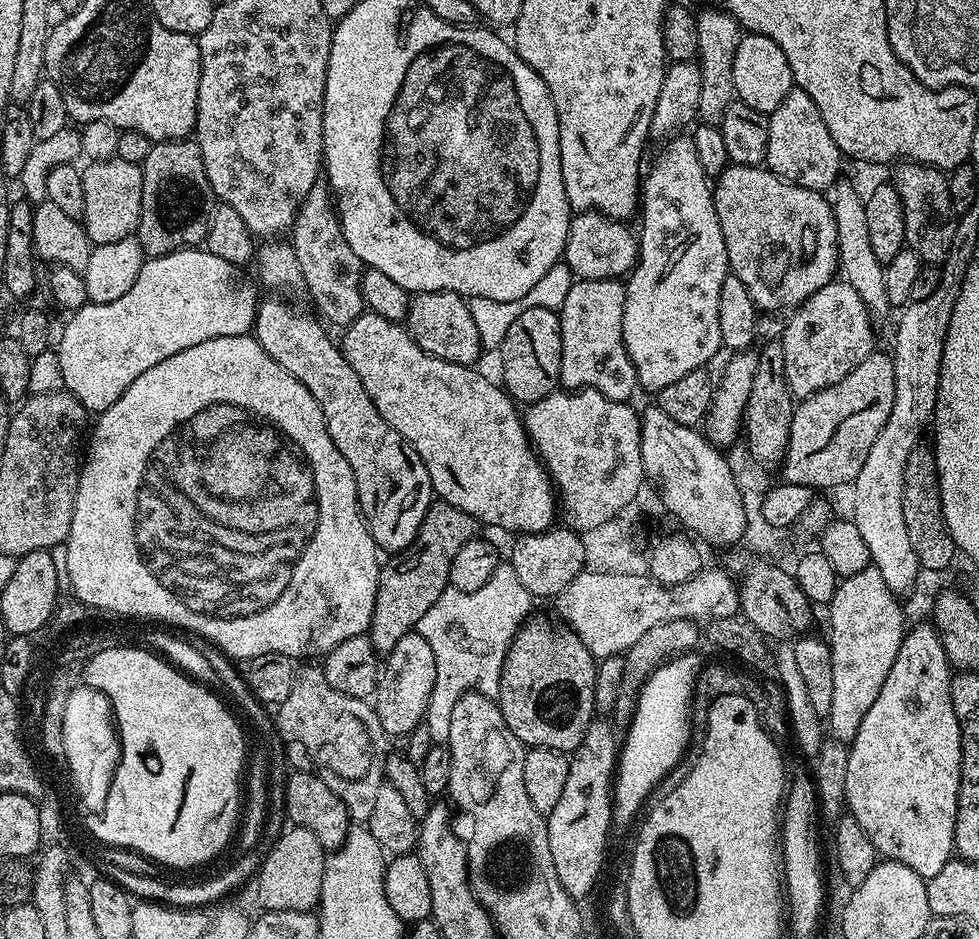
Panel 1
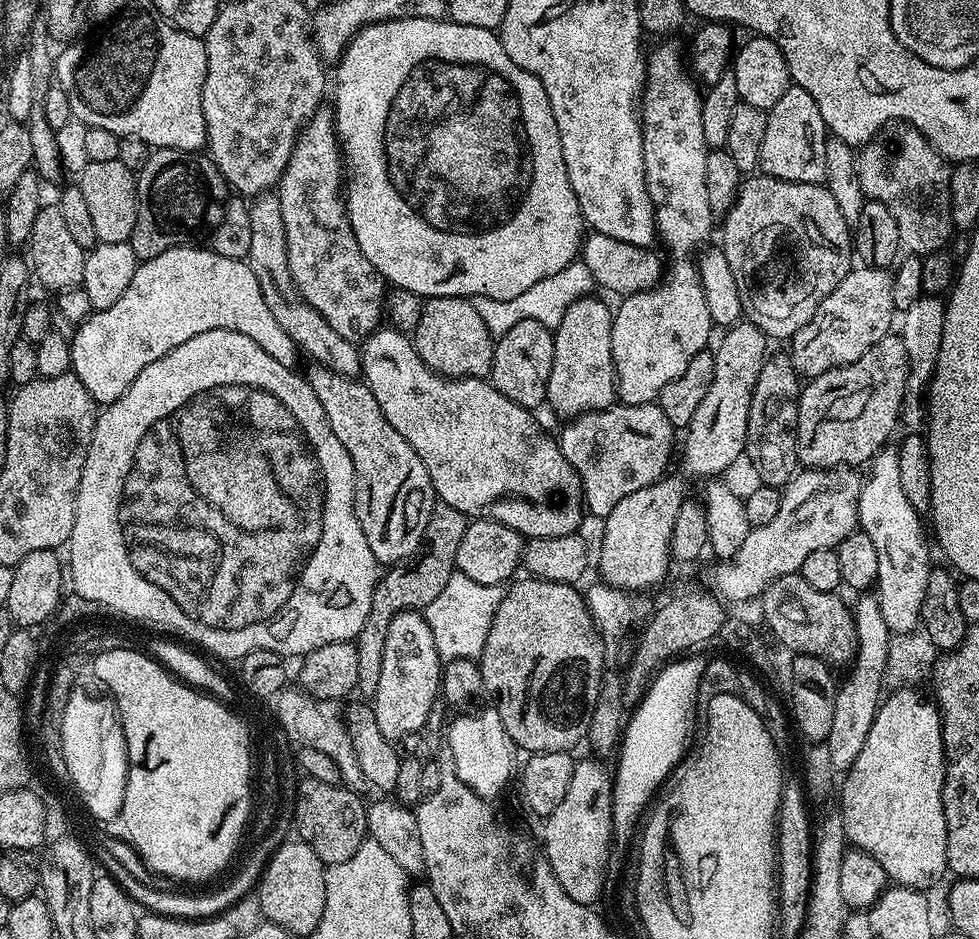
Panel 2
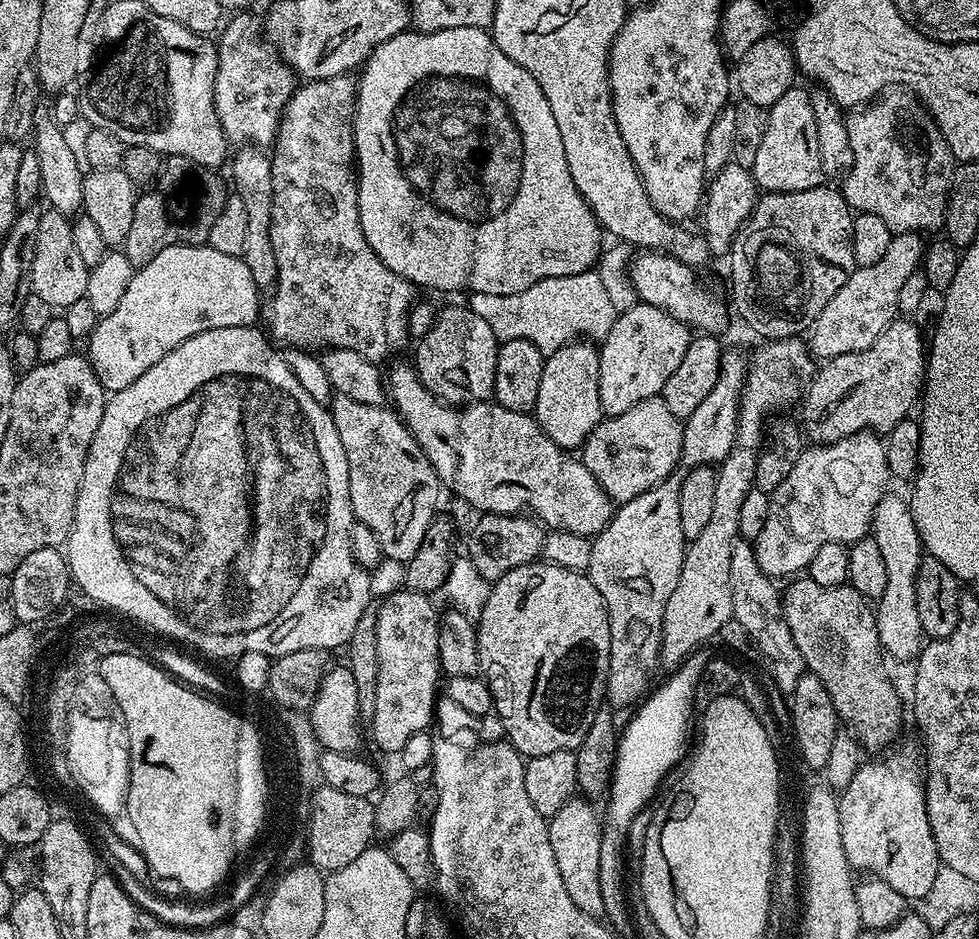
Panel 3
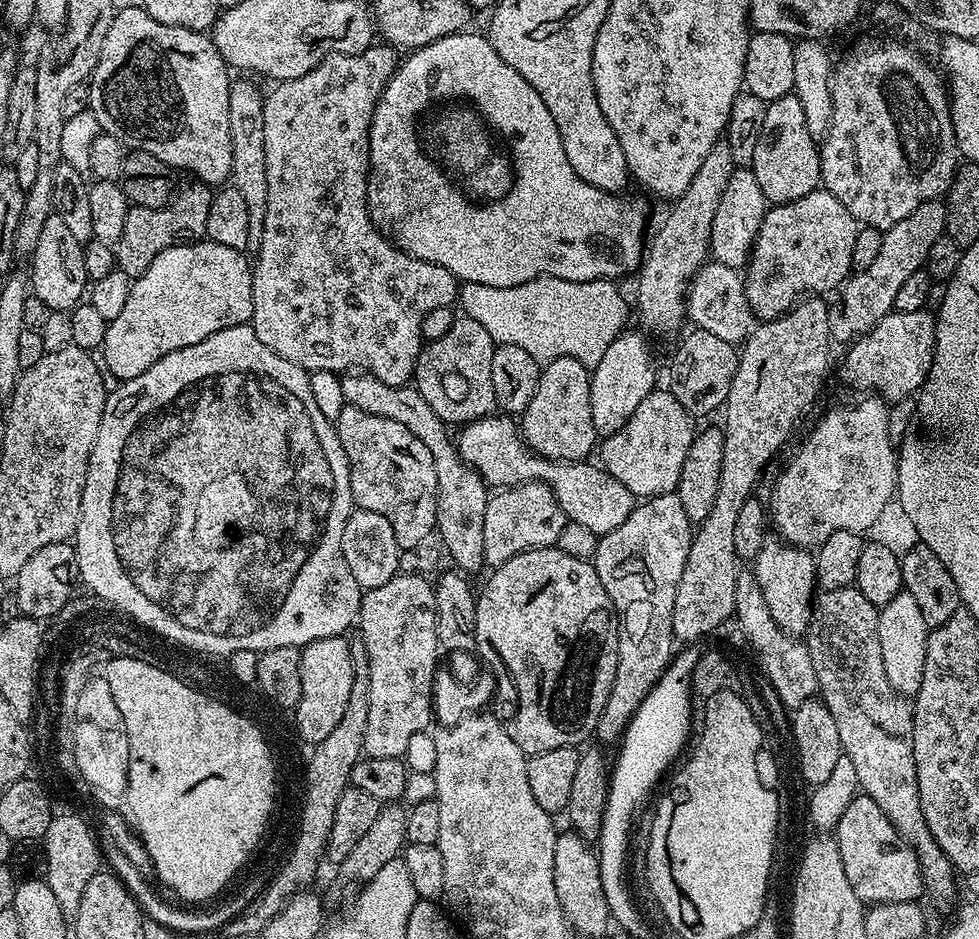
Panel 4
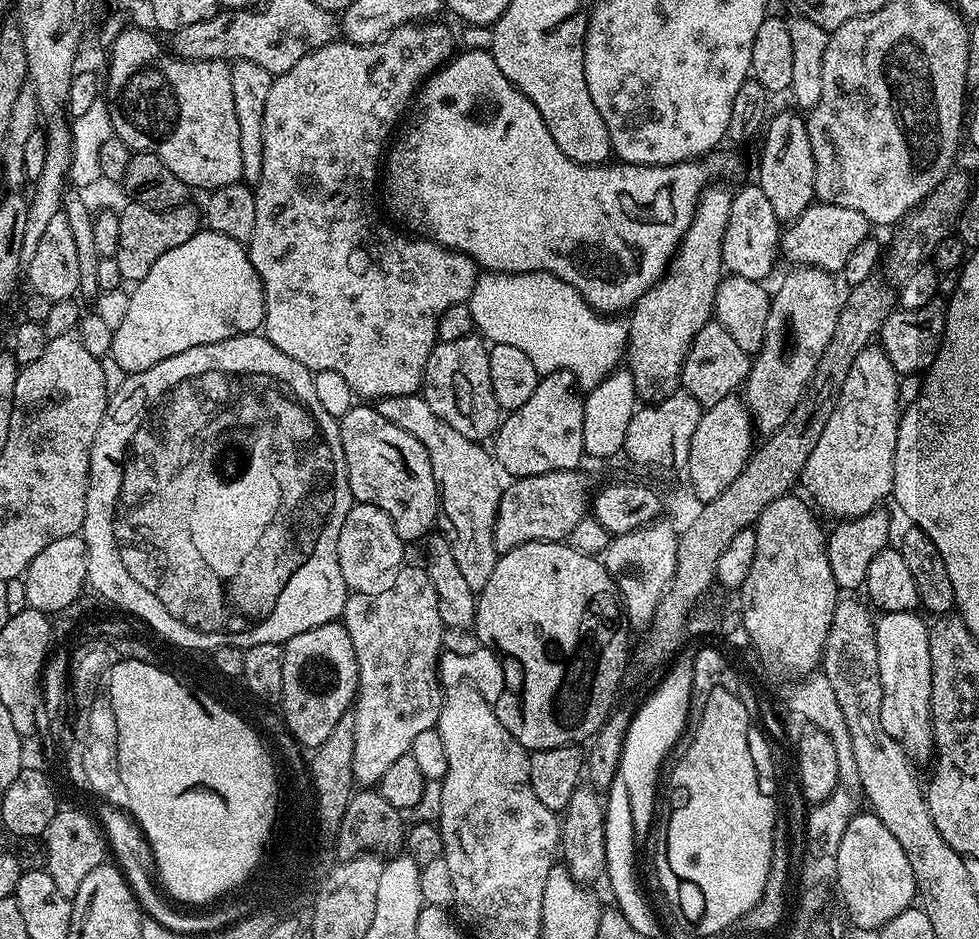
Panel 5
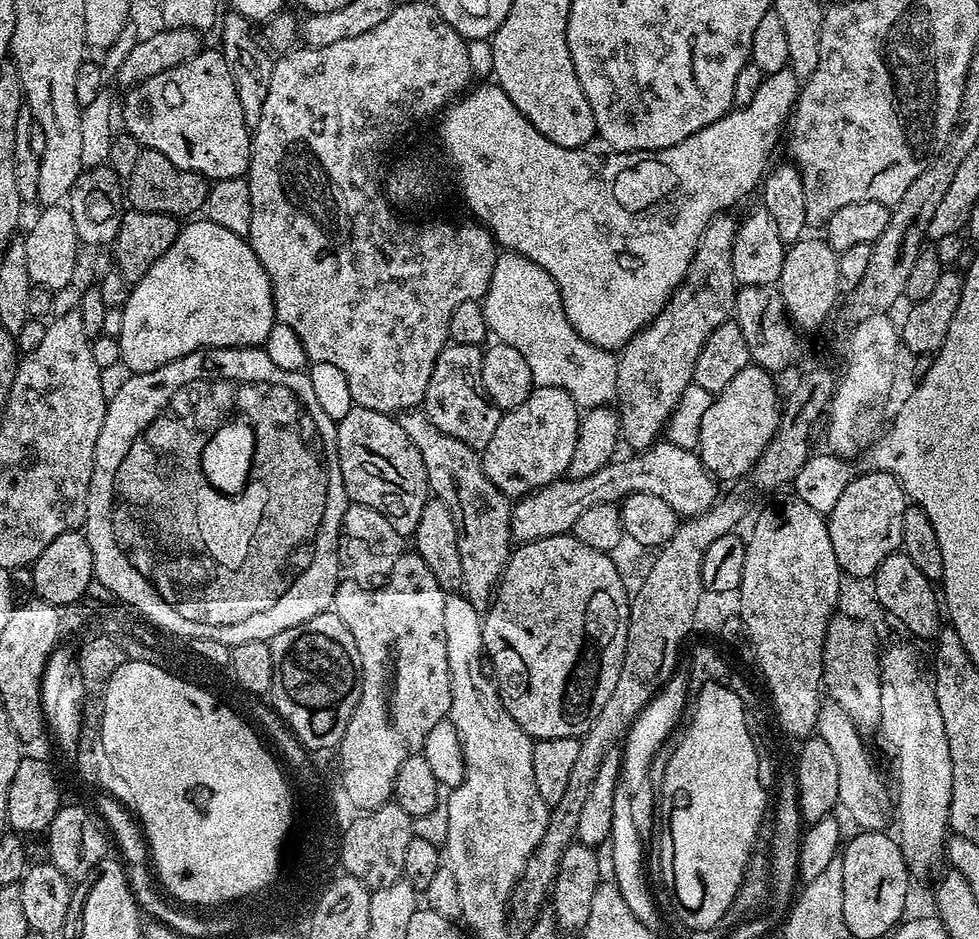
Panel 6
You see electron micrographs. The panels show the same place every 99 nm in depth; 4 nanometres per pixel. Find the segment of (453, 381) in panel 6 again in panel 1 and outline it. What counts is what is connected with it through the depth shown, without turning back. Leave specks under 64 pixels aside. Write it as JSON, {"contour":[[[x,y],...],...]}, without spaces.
{"contour":[[[417,292],[411,297],[408,306],[408,319],[406,321],[408,333],[422,346],[424,352],[432,356],[442,358],[446,362],[455,364],[475,365],[476,359],[482,355],[480,339],[478,338],[478,326],[474,323],[474,317],[470,314],[470,306],[467,299],[456,292]]]}

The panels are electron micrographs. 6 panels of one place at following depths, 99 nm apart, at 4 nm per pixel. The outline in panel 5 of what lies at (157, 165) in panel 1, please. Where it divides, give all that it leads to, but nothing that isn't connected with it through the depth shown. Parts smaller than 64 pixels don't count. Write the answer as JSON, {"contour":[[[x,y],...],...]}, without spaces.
{"contour":[[[125,203],[118,215],[118,250],[114,259],[118,262],[118,271],[125,282],[135,282],[150,274],[150,266],[166,254],[166,250],[174,250],[174,246],[182,246],[182,242],[190,242],[196,232],[202,228],[202,212],[199,207],[191,208],[191,203],[179,204],[165,212],[150,210],[146,206]]]}

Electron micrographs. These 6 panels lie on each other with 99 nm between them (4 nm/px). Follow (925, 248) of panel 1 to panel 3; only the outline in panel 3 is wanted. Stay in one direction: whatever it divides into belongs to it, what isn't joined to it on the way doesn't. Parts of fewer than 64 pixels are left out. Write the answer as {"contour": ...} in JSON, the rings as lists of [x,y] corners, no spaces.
{"contour":[[[888,90],[879,98],[863,105],[859,110],[853,111],[847,117],[848,133],[850,134],[850,150],[854,150],[854,162],[850,171],[843,177],[844,188],[842,187],[842,195],[848,207],[857,213],[865,212],[866,214],[878,214],[878,218],[882,218],[882,222],[886,222],[886,226],[892,228],[893,233],[898,232],[919,232],[921,234],[929,234],[935,230],[943,229],[944,211],[948,205],[948,191],[952,185],[952,170],[954,161],[950,146],[946,146],[946,138],[942,138],[942,130],[936,125],[936,119],[930,115],[928,109],[921,104],[920,99],[913,92],[907,90]]]}

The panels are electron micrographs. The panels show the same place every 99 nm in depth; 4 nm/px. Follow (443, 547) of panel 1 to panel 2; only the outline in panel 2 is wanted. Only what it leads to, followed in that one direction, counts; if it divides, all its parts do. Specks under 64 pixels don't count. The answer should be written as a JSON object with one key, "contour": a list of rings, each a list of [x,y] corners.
{"contour":[[[433,503],[430,518],[426,522],[424,540],[416,549],[416,553],[408,559],[393,564],[388,572],[376,581],[376,589],[370,598],[370,614],[366,614],[366,622],[362,622],[362,630],[354,641],[358,650],[358,692],[365,698],[376,695],[378,678],[382,678],[382,654],[386,651],[386,633],[390,631],[390,622],[399,612],[422,610],[442,590],[446,590],[446,582],[450,582],[452,573],[456,571],[458,558],[458,542],[462,542],[462,534],[466,534],[470,520],[463,512],[454,510],[449,504]]]}

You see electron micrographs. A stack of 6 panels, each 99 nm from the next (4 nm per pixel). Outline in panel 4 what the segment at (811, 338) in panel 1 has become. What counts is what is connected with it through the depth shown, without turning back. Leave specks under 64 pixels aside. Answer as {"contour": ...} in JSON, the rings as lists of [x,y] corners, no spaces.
{"contour":[[[943,199],[922,202],[918,210],[914,210],[909,216],[902,218],[902,222],[884,232],[882,250],[878,250],[878,258],[874,258],[870,266],[857,271],[843,285],[844,301],[840,304],[840,313],[837,311],[830,322],[833,341],[851,342],[860,339],[885,314],[895,309],[902,282],[906,282],[910,274],[924,268],[926,258],[930,254],[930,246],[934,246],[934,242],[938,242],[938,238],[945,235],[947,217],[948,210]]]}

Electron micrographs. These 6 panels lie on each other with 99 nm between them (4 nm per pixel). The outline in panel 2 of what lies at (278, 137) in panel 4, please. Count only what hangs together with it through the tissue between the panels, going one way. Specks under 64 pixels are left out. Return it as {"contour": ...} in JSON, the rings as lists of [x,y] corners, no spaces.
{"contour":[[[321,106],[300,131],[290,162],[280,179],[278,195],[282,222],[286,222],[290,274],[300,291],[300,299],[314,306],[314,310],[318,310],[318,314],[322,314],[342,338],[353,342],[367,340],[382,324],[386,281],[362,254],[350,226],[346,196],[342,191],[342,157],[336,139],[336,118],[331,107]]]}

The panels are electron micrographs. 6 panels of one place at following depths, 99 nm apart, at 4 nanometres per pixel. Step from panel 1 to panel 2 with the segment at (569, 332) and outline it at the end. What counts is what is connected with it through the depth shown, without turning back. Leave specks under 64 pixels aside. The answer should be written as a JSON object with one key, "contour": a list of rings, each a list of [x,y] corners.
{"contour":[[[596,294],[583,296],[566,314],[562,314],[562,322],[554,330],[554,366],[550,366],[550,382],[546,386],[547,407],[552,407],[563,418],[575,418],[583,412],[600,412],[603,408],[611,408],[617,403],[616,371],[614,358],[610,350],[610,334],[614,312],[607,308]]]}

